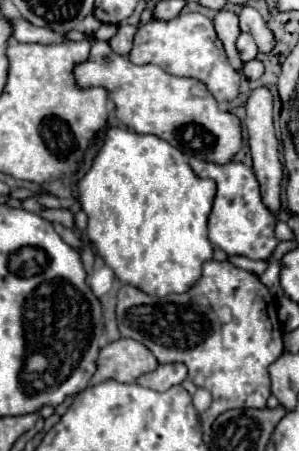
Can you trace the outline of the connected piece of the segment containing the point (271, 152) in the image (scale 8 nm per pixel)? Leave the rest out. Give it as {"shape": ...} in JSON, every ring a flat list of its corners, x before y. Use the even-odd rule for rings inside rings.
{"shape":[[257,88,247,100,247,132,249,132,249,150,253,158,253,172,259,182,261,190,261,200,267,206,267,210,277,216,281,210,281,178,283,178,283,166,279,162,279,152,277,152,277,136,273,128,273,96,267,88]]}

